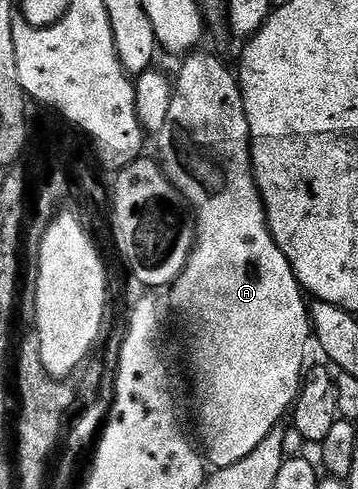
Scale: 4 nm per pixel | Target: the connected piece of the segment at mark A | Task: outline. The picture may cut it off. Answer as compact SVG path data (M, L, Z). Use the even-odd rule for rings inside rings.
M203 51L189 52L187 56L183 58L184 66L180 69L180 74L175 74L174 77L174 88L172 91L172 102L170 103L170 119L166 123L162 134L162 140L164 140L164 146L160 149L160 155L158 154L159 160L162 162L163 170L165 175L168 177L170 183L175 187L181 195L184 196L188 202L192 213L195 216L196 221L196 241L195 248L192 254L189 256L189 261L185 265L185 269L181 272L181 275L175 282L170 286L170 292L172 292L172 305L180 312L182 320L188 324L188 357L192 360L192 381L196 384L196 401L200 404L200 437L204 440L202 444L203 452L206 454L207 460L210 462L213 470L225 469L230 467L234 463L238 463L238 459L246 459L246 455L250 455L250 451L254 451L254 447L258 447L258 443L262 443L262 439L266 439L266 435L270 435L270 431L274 431L276 425L281 424L289 416L290 410L293 405L296 404L296 398L300 396L300 387L302 384L302 378L305 376L304 373L304 352L308 349L308 341L310 345L310 338L313 336L314 330L310 320L310 305L306 300L305 294L302 292L300 287L300 280L294 275L292 270L292 264L286 259L286 255L282 255L282 251L278 247L278 243L274 239L274 235L270 231L268 226L268 213L264 209L264 196L260 193L259 187L256 185L256 177L252 173L252 136L250 135L250 127L248 126L248 113L244 109L244 91L240 87L237 74L232 73L228 70L228 65L220 57L215 57L212 53L202 53Z

